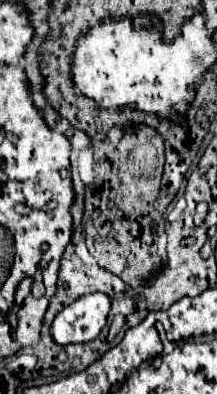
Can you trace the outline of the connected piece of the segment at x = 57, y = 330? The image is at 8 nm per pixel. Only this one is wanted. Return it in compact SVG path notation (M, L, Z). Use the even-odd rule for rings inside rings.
M106 294L80 296L64 310L60 310L50 326L50 334L56 344L76 344L94 340L106 324L110 312L110 298Z

